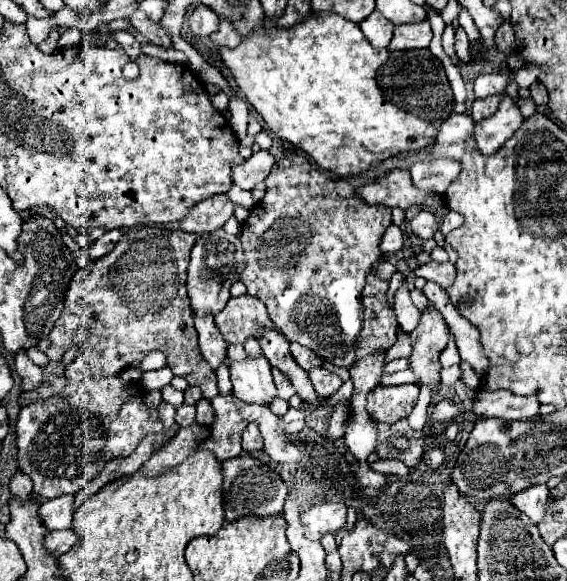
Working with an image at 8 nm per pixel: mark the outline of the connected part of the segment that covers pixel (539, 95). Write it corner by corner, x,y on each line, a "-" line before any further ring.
535,82
531,88
531,96
533,96
533,100
537,102
537,104
547,104
547,100
549,100
549,92
547,92
547,88
543,86
543,82

